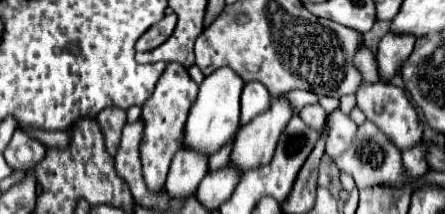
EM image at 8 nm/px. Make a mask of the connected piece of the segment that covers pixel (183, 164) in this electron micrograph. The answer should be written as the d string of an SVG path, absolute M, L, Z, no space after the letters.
M181 148L171 160L165 190L171 198L191 196L191 194L195 194L195 190L197 190L199 182L205 178L205 174L207 174L207 158Z

